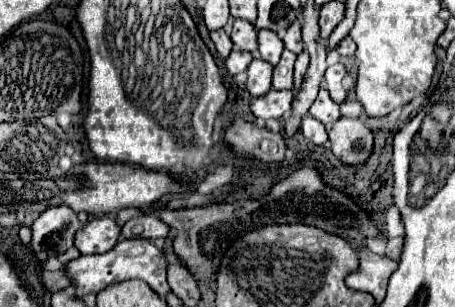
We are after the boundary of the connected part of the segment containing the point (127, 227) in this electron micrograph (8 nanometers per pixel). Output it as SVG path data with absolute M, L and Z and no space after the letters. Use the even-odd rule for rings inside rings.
M139 215L135 219L129 219L123 225L123 235L125 237L141 237L141 239L157 239L157 237L167 237L169 225L165 225L161 219L153 215Z

